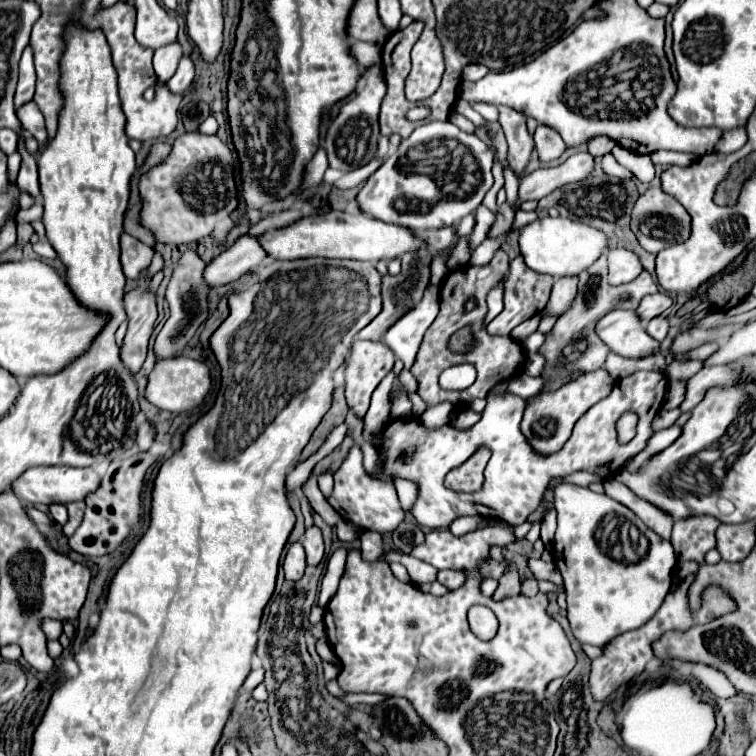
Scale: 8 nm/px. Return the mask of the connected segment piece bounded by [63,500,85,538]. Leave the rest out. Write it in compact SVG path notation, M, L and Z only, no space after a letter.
M81 500L81 502L71 502L71 504L67 504L67 508L69 508L69 520L67 520L67 524L63 526L63 534L69 538L69 536L79 528L79 524L81 524L81 520L83 520L85 502L83 502L83 500Z

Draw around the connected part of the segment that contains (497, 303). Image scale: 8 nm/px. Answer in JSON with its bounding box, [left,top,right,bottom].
[485,284,503,324]

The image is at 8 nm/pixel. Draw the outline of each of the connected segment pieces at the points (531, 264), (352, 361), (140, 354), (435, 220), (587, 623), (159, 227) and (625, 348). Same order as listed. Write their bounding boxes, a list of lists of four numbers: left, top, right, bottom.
[[519,216,607,278],[345,340,395,420],[121,272,157,376],[357,122,493,230],[553,484,677,646],[139,132,237,246],[595,310,659,358]]

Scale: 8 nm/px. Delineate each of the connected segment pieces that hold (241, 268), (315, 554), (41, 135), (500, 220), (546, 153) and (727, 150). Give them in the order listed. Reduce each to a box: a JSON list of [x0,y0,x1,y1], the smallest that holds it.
[[203,236,269,290],[303,526,323,564],[17,102,49,146],[489,202,515,238],[533,124,565,162],[715,126,747,154]]

